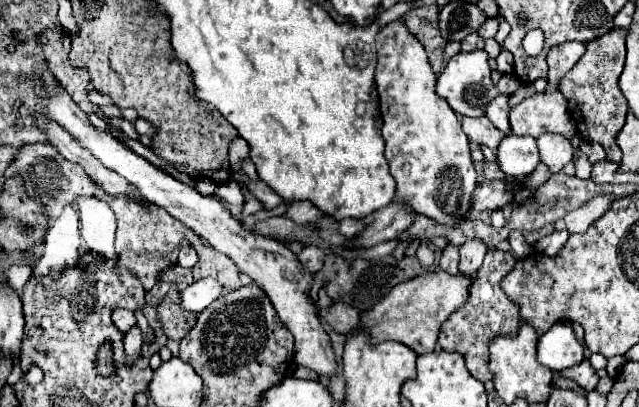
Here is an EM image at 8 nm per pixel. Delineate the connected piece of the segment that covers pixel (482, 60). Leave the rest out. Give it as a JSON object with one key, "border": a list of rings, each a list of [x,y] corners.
{"border":[[[476,50],[476,52],[460,52],[448,60],[442,76],[438,78],[436,94],[440,98],[444,98],[456,114],[478,118],[478,116],[484,116],[486,106],[492,98],[496,98],[498,94],[511,95],[518,86],[520,86],[518,78],[509,74],[505,75],[505,80],[498,82],[498,86],[492,86],[490,68],[488,68],[488,54],[484,50]]]}

